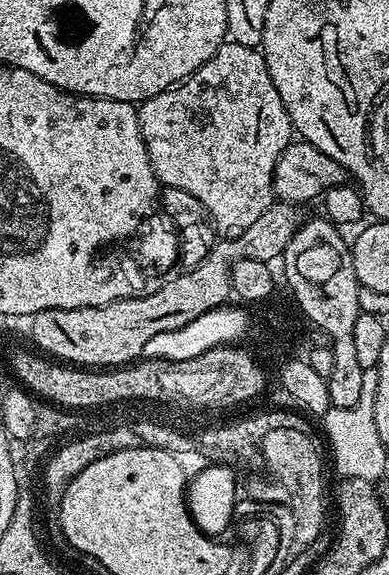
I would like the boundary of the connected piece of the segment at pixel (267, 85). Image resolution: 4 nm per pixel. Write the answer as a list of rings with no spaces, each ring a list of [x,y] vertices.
[[[228,40],[209,59],[198,69],[193,76],[181,81],[170,89],[161,91],[153,95],[148,101],[142,102],[138,106],[139,126],[141,135],[145,139],[145,147],[149,151],[149,161],[153,167],[156,177],[159,179],[160,186],[181,187],[181,191],[189,191],[209,211],[211,222],[215,225],[215,232],[220,238],[234,239],[245,231],[245,227],[250,227],[255,220],[260,217],[265,210],[276,200],[275,188],[273,187],[273,171],[277,167],[277,159],[281,159],[281,151],[290,145],[293,140],[293,130],[291,120],[285,111],[285,103],[281,103],[281,95],[277,95],[277,87],[273,87],[273,79],[269,79],[267,64],[262,52],[258,48],[249,45],[238,45],[237,42]]]

